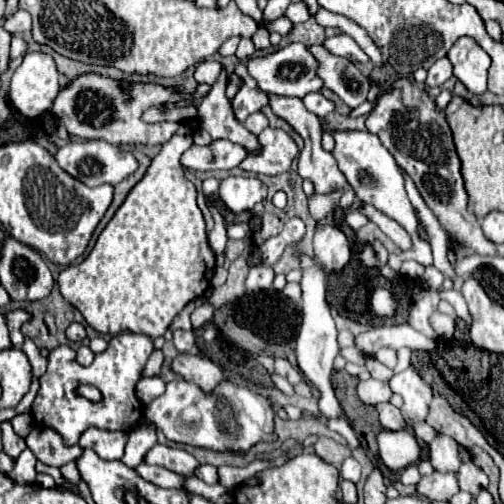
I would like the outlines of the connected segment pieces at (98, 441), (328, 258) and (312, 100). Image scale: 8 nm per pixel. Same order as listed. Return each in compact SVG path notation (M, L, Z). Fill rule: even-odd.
M95 427L85 429L83 435L79 437L81 447L91 447L101 459L107 461L123 457L125 441L127 441L127 433L123 431L103 431Z
M335 225L317 227L313 237L313 247L315 247L315 257L323 265L327 275L333 271L341 271L351 261L349 241L345 233Z
M307 93L307 95L303 97L303 103L305 103L305 107L307 107L311 113L315 113L317 117L325 117L327 113L335 111L335 103L333 103L331 99L323 97L321 93Z

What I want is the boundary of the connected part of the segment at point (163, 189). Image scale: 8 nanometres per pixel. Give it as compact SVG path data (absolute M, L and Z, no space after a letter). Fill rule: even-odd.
M175 135L151 159L143 179L129 191L113 219L99 235L93 251L81 265L69 265L59 275L61 295L81 311L85 321L99 333L117 335L121 331L141 333L151 339L161 337L175 315L179 315L189 301L201 297L215 271L215 253L207 241L207 229L201 209L195 201L195 185L185 177L179 157L193 145L191 135Z

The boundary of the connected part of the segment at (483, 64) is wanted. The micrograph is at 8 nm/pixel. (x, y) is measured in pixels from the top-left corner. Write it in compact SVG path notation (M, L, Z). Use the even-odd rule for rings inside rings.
M461 37L455 41L447 55L453 63L453 73L465 83L465 87L479 95L487 89L487 67L491 59L471 37Z

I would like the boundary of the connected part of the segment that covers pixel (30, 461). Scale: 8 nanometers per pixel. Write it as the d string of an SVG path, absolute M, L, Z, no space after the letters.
M25 449L17 457L15 469L9 473L9 477L15 477L15 481L19 483L35 483L35 477L37 477L35 463L37 463L37 457L31 453L31 449Z

